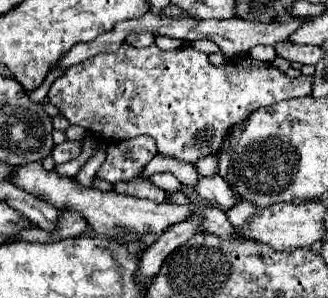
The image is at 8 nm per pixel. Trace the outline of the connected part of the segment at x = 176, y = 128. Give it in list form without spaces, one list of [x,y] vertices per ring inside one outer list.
[[[156,44],[148,48],[120,46],[116,52],[100,52],[58,76],[48,92],[50,102],[70,120],[70,124],[78,124],[92,132],[98,140],[124,140],[136,138],[138,134],[148,134],[156,140],[158,152],[166,156],[174,156],[178,160],[194,164],[198,158],[216,154],[228,130],[258,108],[290,100],[294,96],[308,96],[312,92],[312,76],[288,78],[274,64],[266,64],[250,58],[248,54],[240,58],[230,58],[222,66],[212,66],[204,52],[194,50],[192,46],[184,46],[178,50],[164,52]]]

